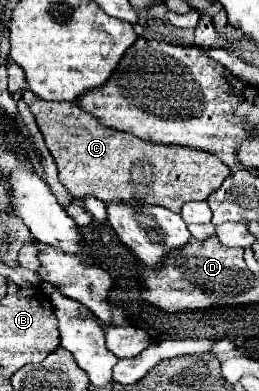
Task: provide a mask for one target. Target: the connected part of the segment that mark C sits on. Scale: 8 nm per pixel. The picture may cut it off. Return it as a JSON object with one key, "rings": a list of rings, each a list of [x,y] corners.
{"rings":[[[31,90],[23,92],[23,100],[33,112],[45,146],[57,164],[61,184],[75,200],[93,194],[101,202],[159,204],[179,212],[185,202],[207,200],[231,174],[217,156],[205,150],[151,144],[131,134],[105,128],[73,102],[47,102],[33,96]]]}

